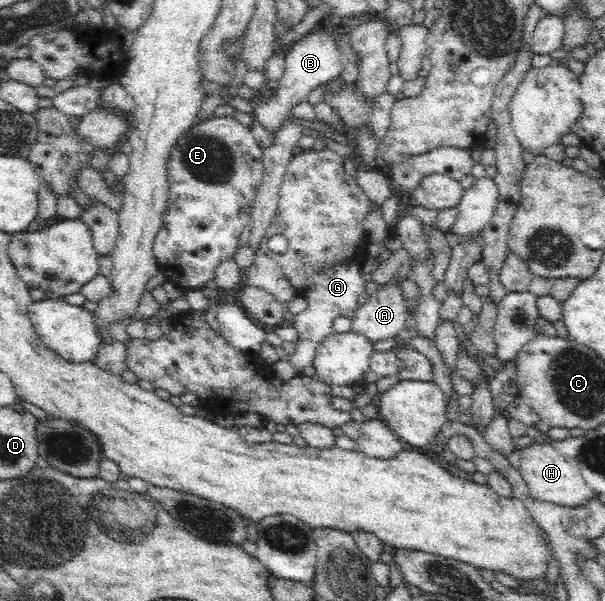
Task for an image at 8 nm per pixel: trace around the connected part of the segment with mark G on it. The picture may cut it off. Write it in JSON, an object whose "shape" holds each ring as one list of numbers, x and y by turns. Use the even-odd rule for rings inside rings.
{"shape":[[329,147,318,152,303,151,289,159,289,165,283,173,279,187,277,209,263,237,264,241,259,245,259,254,275,260,289,279,290,285,297,290,297,296,307,301,307,309,292,317,295,321,293,328,299,334,299,343,290,361,299,370,299,374,304,367,313,364,320,340,334,333,333,321,338,317,350,316,351,311,358,307,358,297,365,292,366,283,361,279,361,265,364,264,363,259,367,259,365,257,367,239,363,235,363,219,371,209,369,205,371,205,370,199,356,180,345,173,343,158],[273,235,283,235,287,238,288,248,284,253,275,253,267,246,266,240]]}

